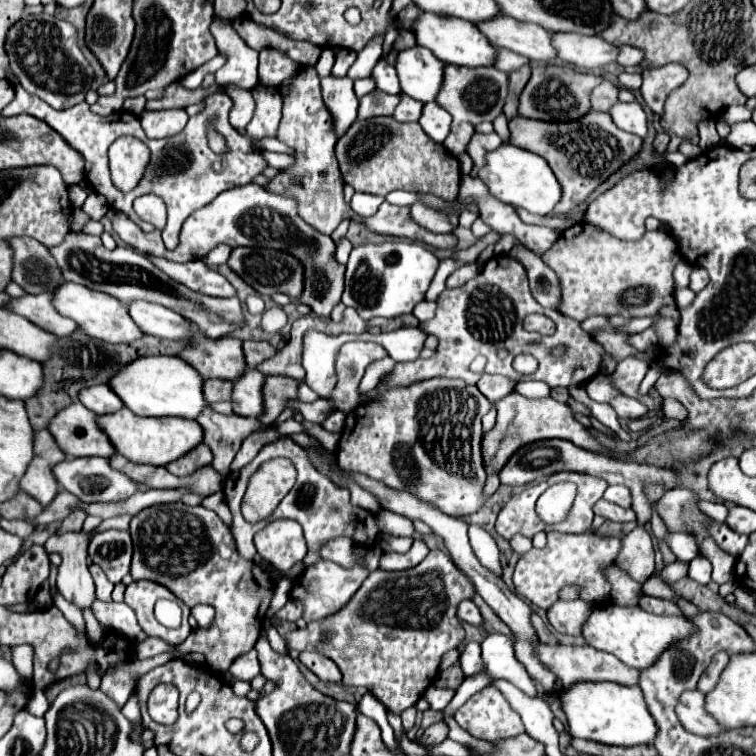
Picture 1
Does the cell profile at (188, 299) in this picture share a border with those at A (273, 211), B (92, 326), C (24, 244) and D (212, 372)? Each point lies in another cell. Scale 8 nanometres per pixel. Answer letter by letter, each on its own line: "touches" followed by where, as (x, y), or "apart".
A: touches (136, 249)
B: touches (97, 290)
C: touches (57, 263)
D: touches (213, 338)

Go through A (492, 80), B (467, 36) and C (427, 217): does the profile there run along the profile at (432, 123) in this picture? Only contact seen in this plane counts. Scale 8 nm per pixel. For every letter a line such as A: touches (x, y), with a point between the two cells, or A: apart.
A: touches (450, 116)
B: apart
C: apart

